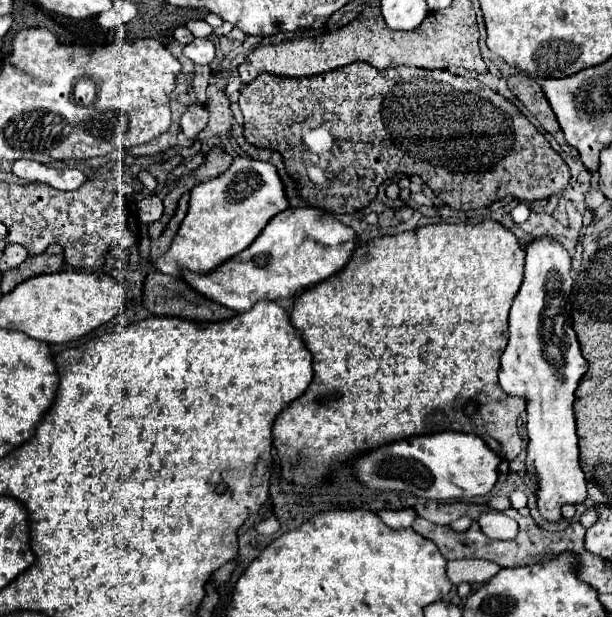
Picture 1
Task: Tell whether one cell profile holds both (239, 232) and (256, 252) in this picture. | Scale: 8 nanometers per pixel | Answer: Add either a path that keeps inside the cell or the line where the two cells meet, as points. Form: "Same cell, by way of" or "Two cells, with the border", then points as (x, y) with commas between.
Two cells, with the border (202, 273), (211, 272), (214, 268), (220, 266), (222, 262), (229, 260), (232, 256), (236, 256), (236, 254), (248, 248), (274, 216), (290, 207)

